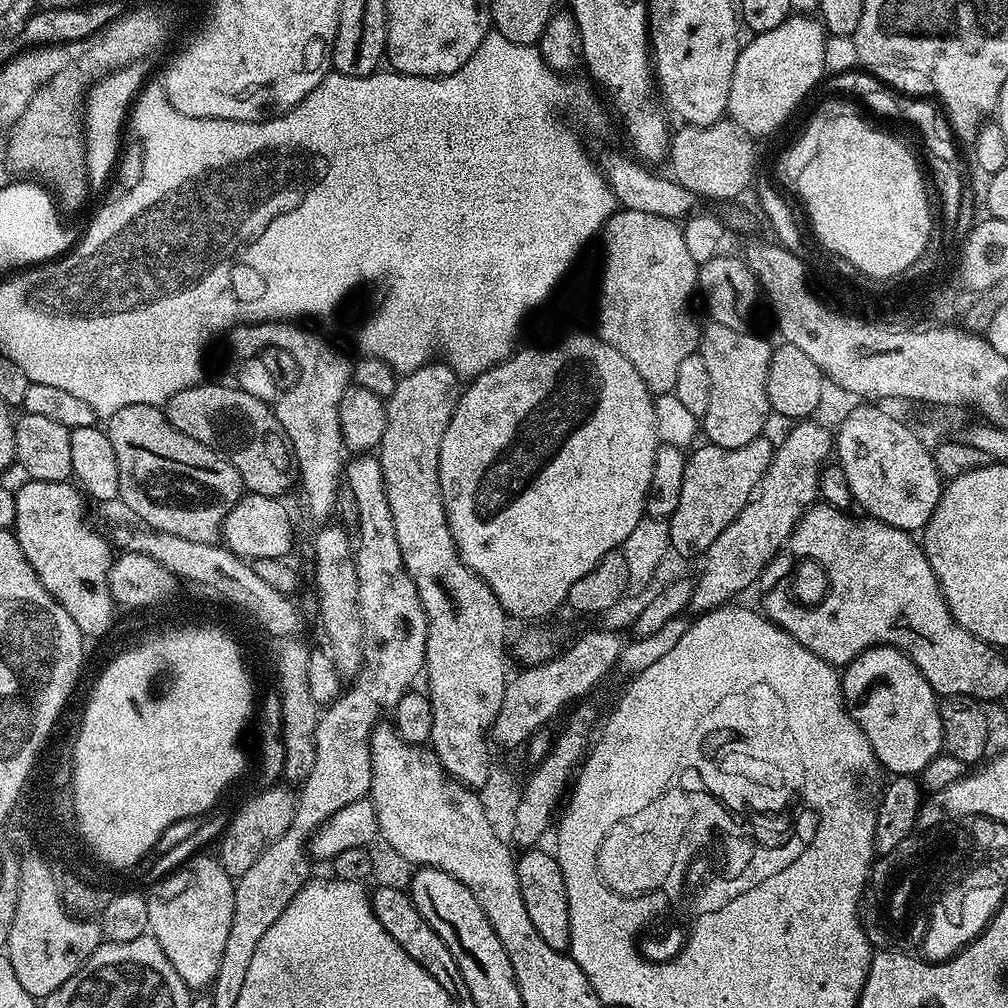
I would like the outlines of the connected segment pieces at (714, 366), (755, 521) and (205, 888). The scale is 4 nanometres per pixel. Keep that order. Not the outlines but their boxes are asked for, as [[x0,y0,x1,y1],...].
[[699,322,773,448],[688,418,834,613],[147,855,234,990]]

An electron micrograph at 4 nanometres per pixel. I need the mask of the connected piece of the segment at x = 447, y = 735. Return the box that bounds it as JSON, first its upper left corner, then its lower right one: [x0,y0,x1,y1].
[378,362,510,790]

